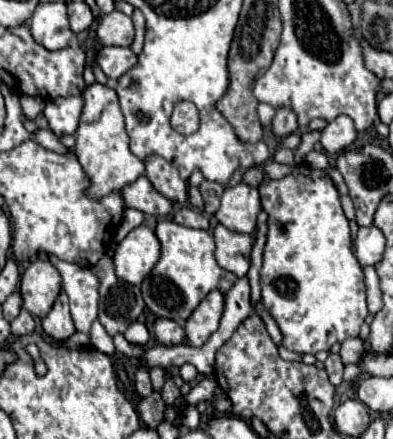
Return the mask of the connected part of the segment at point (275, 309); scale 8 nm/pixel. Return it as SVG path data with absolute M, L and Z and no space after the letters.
M302 163L280 181L266 179L258 191L262 197L262 207L268 213L268 239L264 247L264 265L260 269L262 303L282 331L282 345L300 355L316 355L318 351L330 351L334 343L358 337L360 325L368 315L366 285L362 267L352 251L348 219L342 211L332 179L326 175L326 171Z

